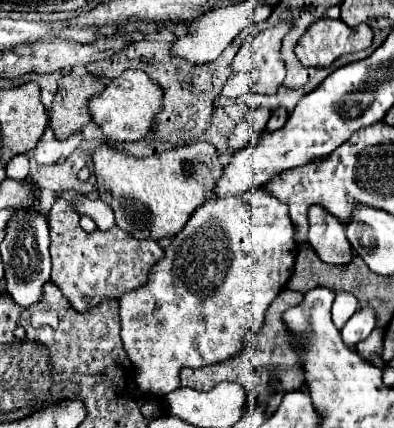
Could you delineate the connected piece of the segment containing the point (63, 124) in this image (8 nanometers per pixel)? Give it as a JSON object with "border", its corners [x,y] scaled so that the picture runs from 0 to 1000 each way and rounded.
{"border":[[[173,168],[147,187],[147,215],[127,257],[127,294],[142,322],[162,327],[228,285],[223,234],[269,206],[254,178],[228,168]]]}

